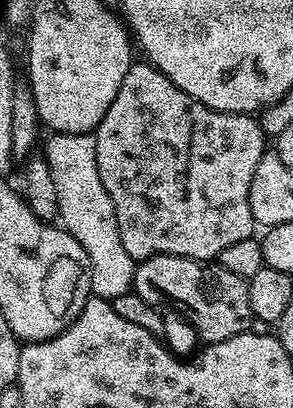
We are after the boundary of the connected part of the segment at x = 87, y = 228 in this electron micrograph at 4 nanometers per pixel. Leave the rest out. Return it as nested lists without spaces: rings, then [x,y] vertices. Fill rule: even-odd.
[[[54,133],[49,137],[44,158],[48,161],[48,169],[52,169],[52,181],[56,181],[58,219],[68,234],[84,245],[84,253],[88,253],[91,296],[113,301],[132,290],[136,260],[125,252],[120,243],[120,229],[117,228],[112,199],[97,172],[94,135]]]

